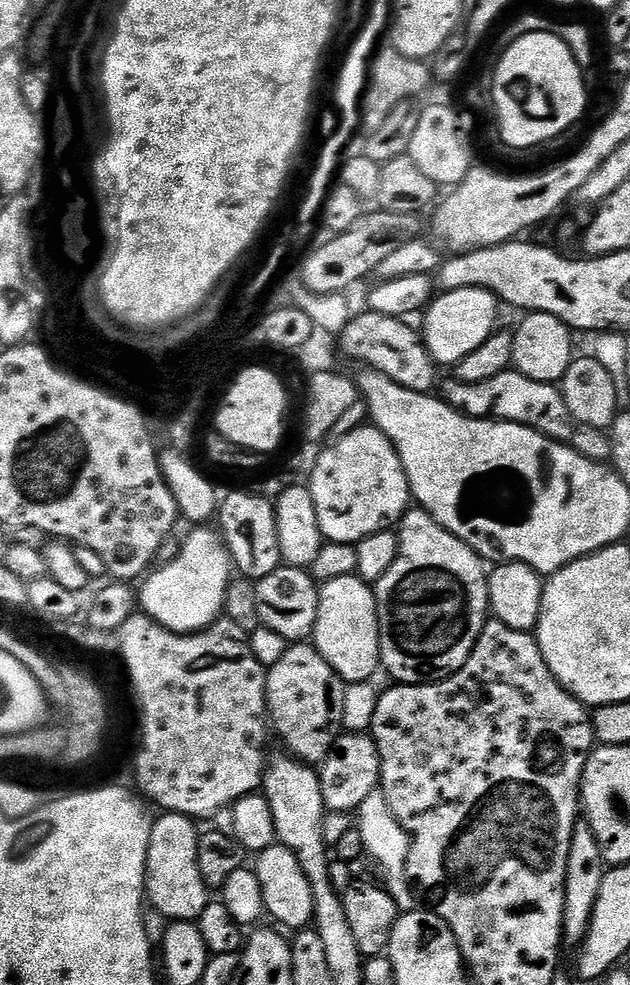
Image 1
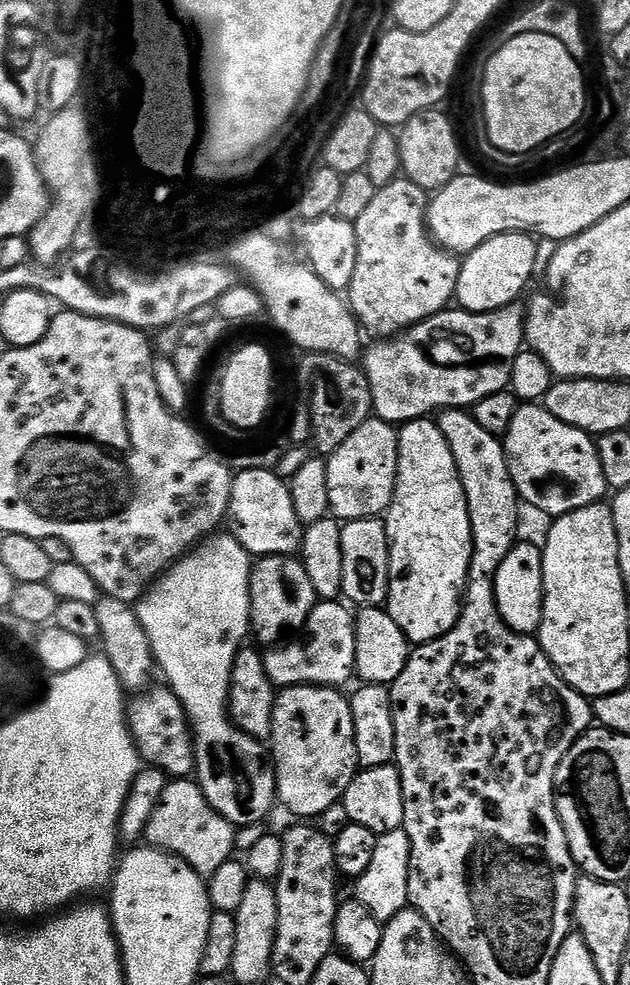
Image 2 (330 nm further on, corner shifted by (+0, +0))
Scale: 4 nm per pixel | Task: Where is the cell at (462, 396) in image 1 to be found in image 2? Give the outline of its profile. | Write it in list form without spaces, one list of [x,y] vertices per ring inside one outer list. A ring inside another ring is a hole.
[[[524,402],[519,405],[514,414],[514,422],[510,422],[510,430],[502,438],[504,441],[504,449],[506,450],[506,462],[510,466],[510,478],[516,487],[516,493],[520,496],[521,501],[525,505],[528,504],[532,508],[537,508],[540,512],[545,512],[548,518],[565,516],[574,510],[582,510],[582,506],[590,506],[591,504],[599,504],[605,499],[604,495],[609,495],[610,489],[606,482],[606,474],[602,474],[602,462],[598,458],[598,450],[596,449],[596,440],[589,433],[578,430],[574,426],[566,426],[566,422],[562,422],[562,418],[554,418],[554,414],[550,414],[544,409],[543,403],[540,402]]]

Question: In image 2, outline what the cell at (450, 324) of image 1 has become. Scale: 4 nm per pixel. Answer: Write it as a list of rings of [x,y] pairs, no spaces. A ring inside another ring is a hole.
[[[527,232],[498,234],[482,242],[460,260],[455,303],[466,312],[493,312],[517,303],[536,272],[536,244]]]

